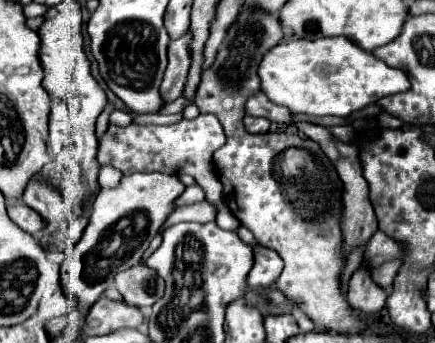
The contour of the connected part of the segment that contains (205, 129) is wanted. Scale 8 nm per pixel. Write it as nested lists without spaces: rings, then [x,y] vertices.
[[[200,113],[196,119],[182,119],[180,123],[174,125],[138,125],[132,123],[128,127],[118,127],[114,123],[108,125],[106,133],[98,141],[98,163],[100,165],[110,165],[124,175],[130,173],[168,173],[168,175],[192,175],[198,185],[206,193],[206,201],[212,203],[218,211],[216,223],[222,229],[238,229],[238,219],[234,213],[222,203],[222,183],[218,183],[218,177],[212,173],[210,163],[212,163],[212,153],[224,145],[224,131],[216,115],[212,113]]]

